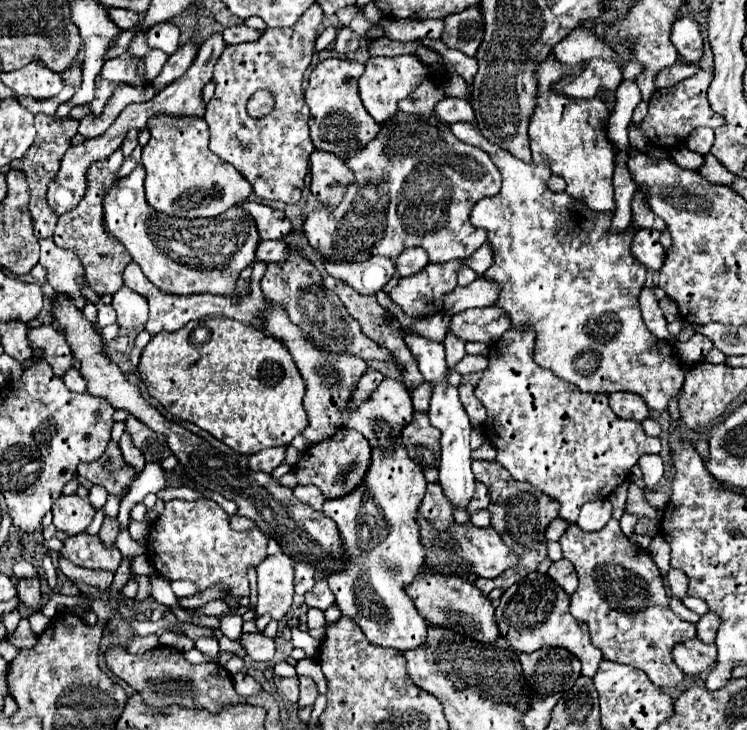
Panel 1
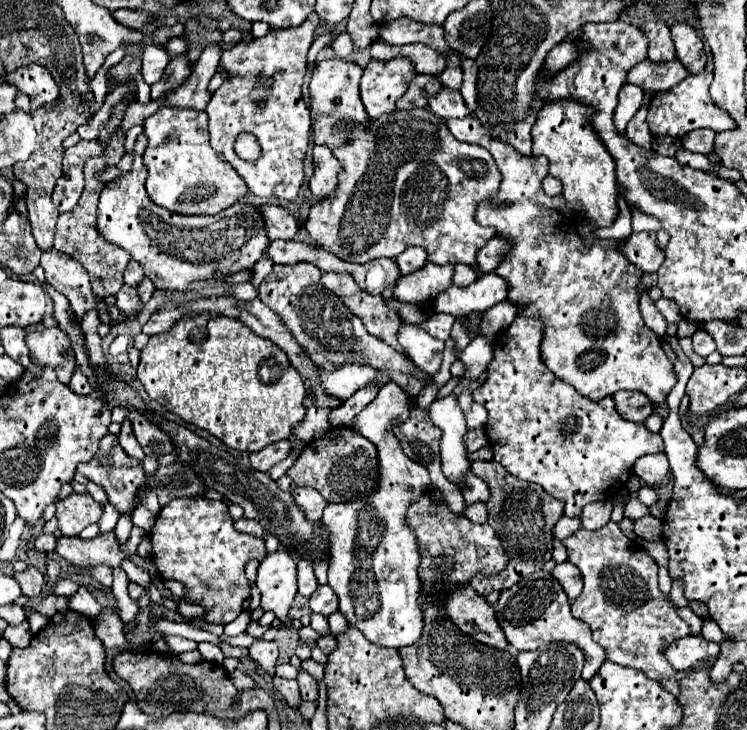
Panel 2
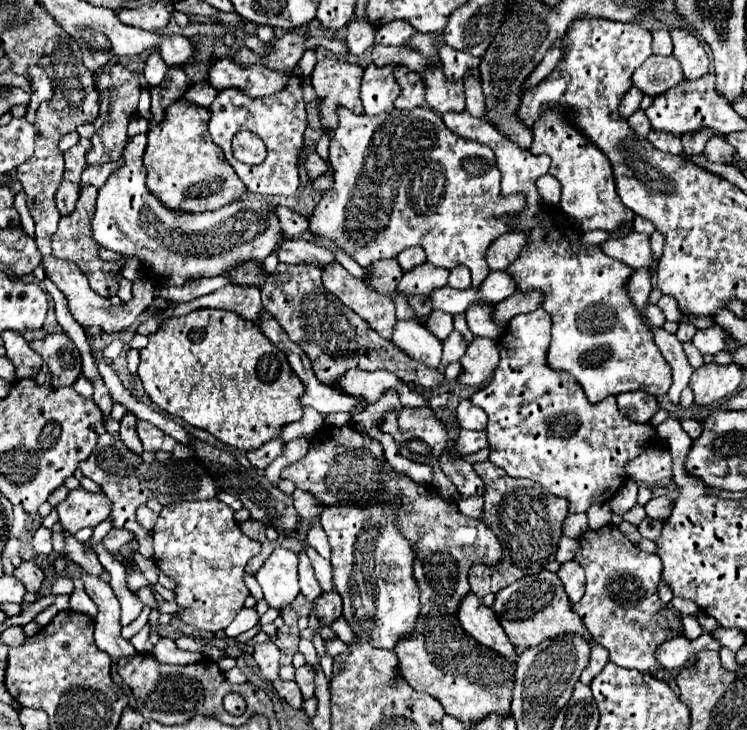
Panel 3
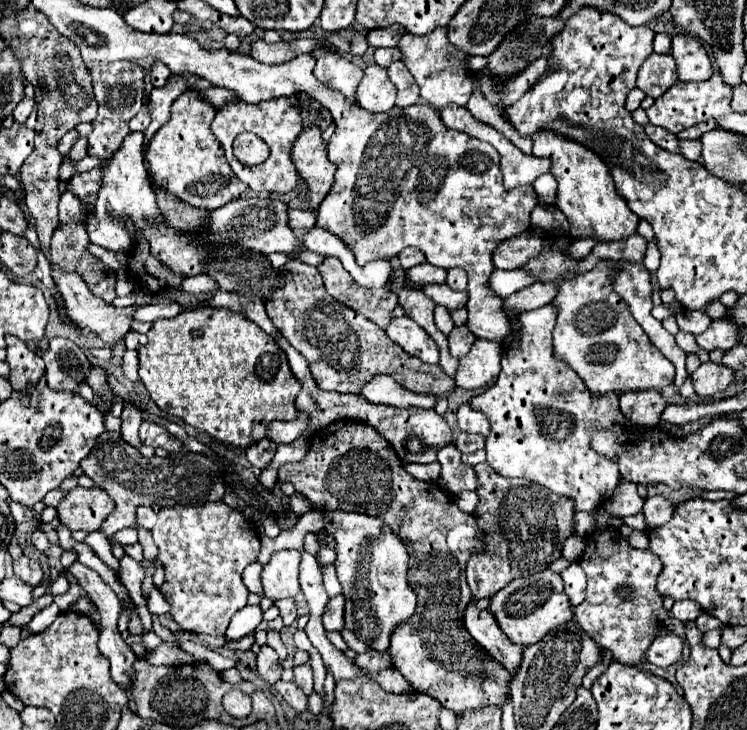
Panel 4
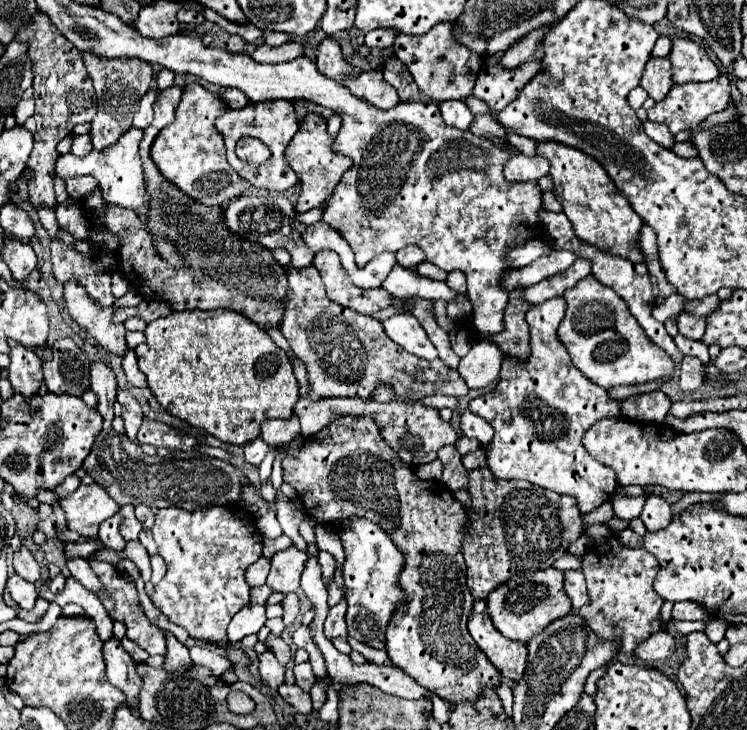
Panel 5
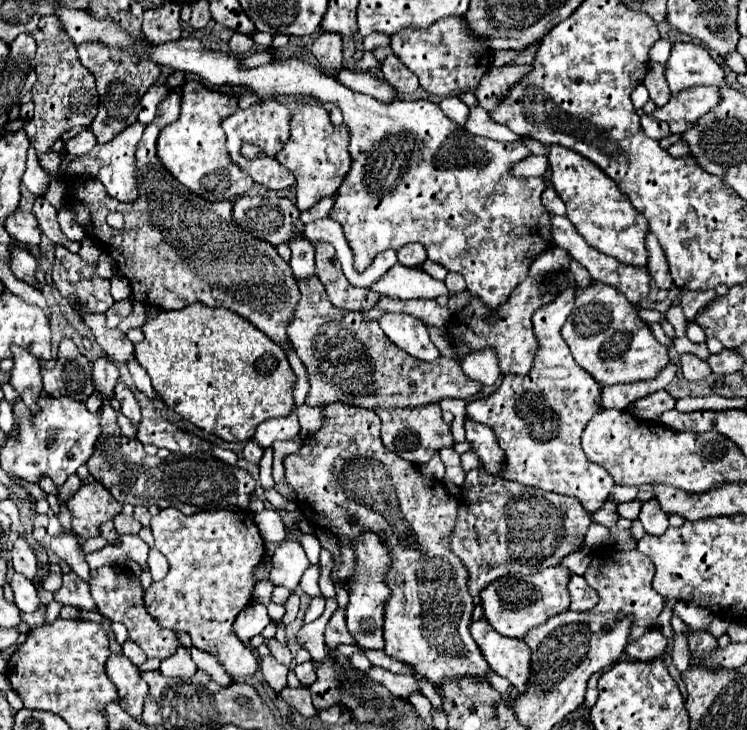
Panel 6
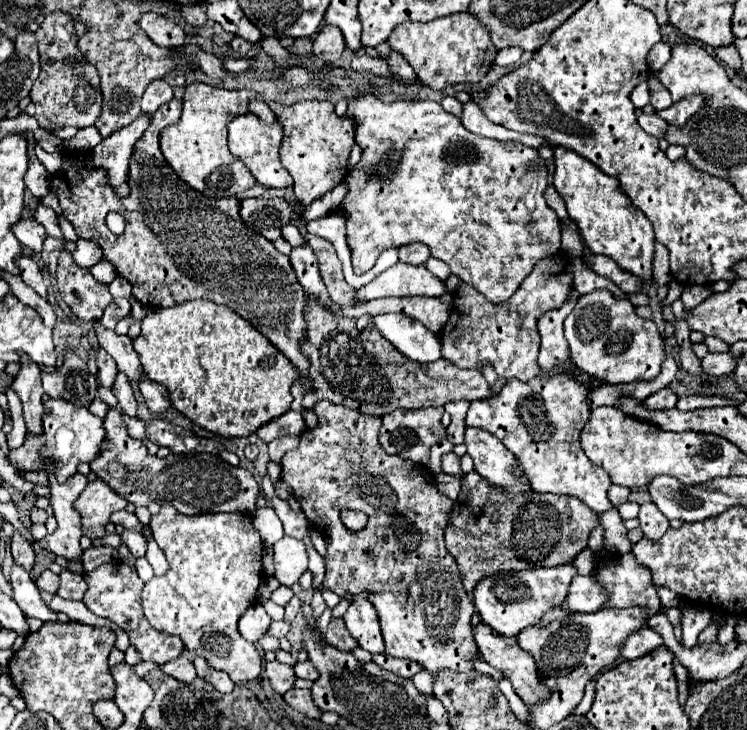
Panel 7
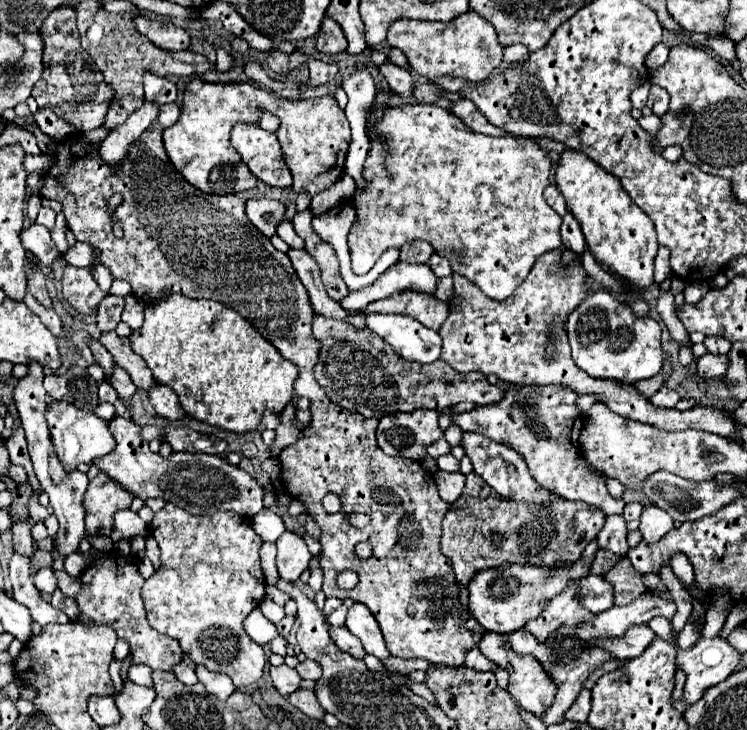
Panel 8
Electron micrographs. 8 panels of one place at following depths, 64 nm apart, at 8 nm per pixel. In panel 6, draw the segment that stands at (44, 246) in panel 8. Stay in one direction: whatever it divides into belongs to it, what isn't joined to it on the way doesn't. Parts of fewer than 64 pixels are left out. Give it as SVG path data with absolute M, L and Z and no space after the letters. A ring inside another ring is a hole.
M18 210L16 216L10 216L10 218L6 220L6 230L8 230L8 234L10 234L16 242L20 242L20 244L24 244L24 246L32 246L32 248L34 248L34 246L40 246L42 230L40 230L40 226L38 226L38 222L36 222L36 216L30 214L30 212Z

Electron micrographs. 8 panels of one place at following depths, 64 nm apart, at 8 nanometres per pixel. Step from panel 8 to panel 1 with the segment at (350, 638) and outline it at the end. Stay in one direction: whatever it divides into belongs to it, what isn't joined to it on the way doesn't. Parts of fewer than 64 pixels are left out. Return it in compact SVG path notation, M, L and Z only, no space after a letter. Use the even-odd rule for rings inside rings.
M318 580L316 586L304 598L306 598L306 604L310 608L318 608L318 610L326 610L326 608L330 608L336 602L336 598L330 592L326 580Z

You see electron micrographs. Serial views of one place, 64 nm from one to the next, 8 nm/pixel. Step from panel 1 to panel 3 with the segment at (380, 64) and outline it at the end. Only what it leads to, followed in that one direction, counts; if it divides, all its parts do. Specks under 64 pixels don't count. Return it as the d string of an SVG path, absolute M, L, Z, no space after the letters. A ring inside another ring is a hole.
M370 64L364 68L362 78L362 106L368 116L376 116L380 112L390 112L394 108L394 100L400 94L400 86L392 80L394 66L376 66Z

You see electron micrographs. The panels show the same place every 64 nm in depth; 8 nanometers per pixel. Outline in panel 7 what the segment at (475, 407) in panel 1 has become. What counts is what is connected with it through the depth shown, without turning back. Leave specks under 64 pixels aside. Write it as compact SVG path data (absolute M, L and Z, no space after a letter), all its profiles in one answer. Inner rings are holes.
M466 428L464 444L474 460L474 470L490 484L512 494L532 492L516 456L500 440L496 440L496 436L480 428Z

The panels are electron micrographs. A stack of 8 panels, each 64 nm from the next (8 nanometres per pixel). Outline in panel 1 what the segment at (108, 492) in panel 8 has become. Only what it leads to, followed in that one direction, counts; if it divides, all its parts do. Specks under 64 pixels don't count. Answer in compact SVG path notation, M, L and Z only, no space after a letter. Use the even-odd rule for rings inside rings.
M78 494L60 496L52 506L54 512L54 526L68 536L80 534L92 522L96 508L90 504L88 498L80 498Z

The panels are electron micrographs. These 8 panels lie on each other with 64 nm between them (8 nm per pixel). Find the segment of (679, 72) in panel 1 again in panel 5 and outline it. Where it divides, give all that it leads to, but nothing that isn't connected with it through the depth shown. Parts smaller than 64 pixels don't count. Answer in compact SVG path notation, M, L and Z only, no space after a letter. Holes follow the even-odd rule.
M650 58L640 80L640 86L648 92L650 98L660 102L672 88L670 80L670 60L668 58Z

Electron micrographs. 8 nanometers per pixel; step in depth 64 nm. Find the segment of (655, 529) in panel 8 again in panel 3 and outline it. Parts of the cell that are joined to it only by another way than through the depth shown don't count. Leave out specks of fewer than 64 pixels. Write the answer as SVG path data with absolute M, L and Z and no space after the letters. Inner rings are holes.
M658 496L658 498L652 498L644 508L646 508L648 518L664 522L672 512L672 502L666 496Z

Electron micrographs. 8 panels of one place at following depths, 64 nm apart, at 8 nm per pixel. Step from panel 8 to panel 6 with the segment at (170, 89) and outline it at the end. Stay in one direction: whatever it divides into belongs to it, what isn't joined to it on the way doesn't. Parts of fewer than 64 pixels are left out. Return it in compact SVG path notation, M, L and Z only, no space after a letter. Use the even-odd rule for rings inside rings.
M156 84L156 86L150 86L148 92L142 96L140 100L140 114L138 114L138 122L142 124L150 124L150 120L154 118L156 114L156 106L170 94L170 88L166 88L164 84Z

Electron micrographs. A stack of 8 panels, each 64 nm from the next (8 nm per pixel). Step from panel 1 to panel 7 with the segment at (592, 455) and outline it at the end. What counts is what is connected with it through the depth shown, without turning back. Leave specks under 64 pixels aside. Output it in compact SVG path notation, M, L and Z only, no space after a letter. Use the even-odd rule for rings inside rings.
M572 290L564 308L558 308L556 312L546 312L538 320L538 332L542 336L538 362L544 370L556 370L560 364L564 364L564 360L570 358L570 348L568 348L568 342L564 338L562 324L564 324L564 318L572 312L578 296L580 294L576 290ZM568 370L556 372L550 378L530 380L528 384L510 380L500 394L492 396L492 400L472 402L464 422L466 426L494 434L516 460L520 460L520 466L536 492L572 496L602 514L614 508L608 500L612 482L610 476L594 466L580 448L580 430L590 416L590 406L586 404L590 392L592 390L580 386Z

